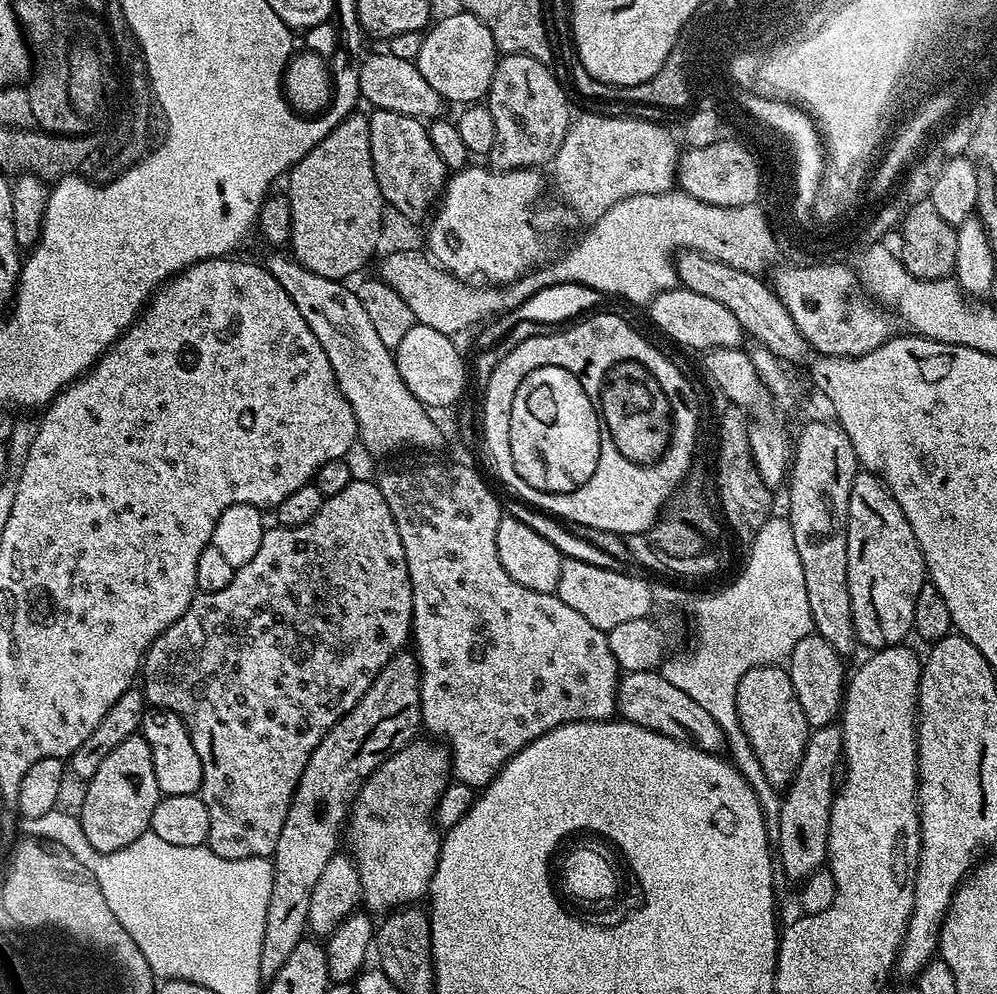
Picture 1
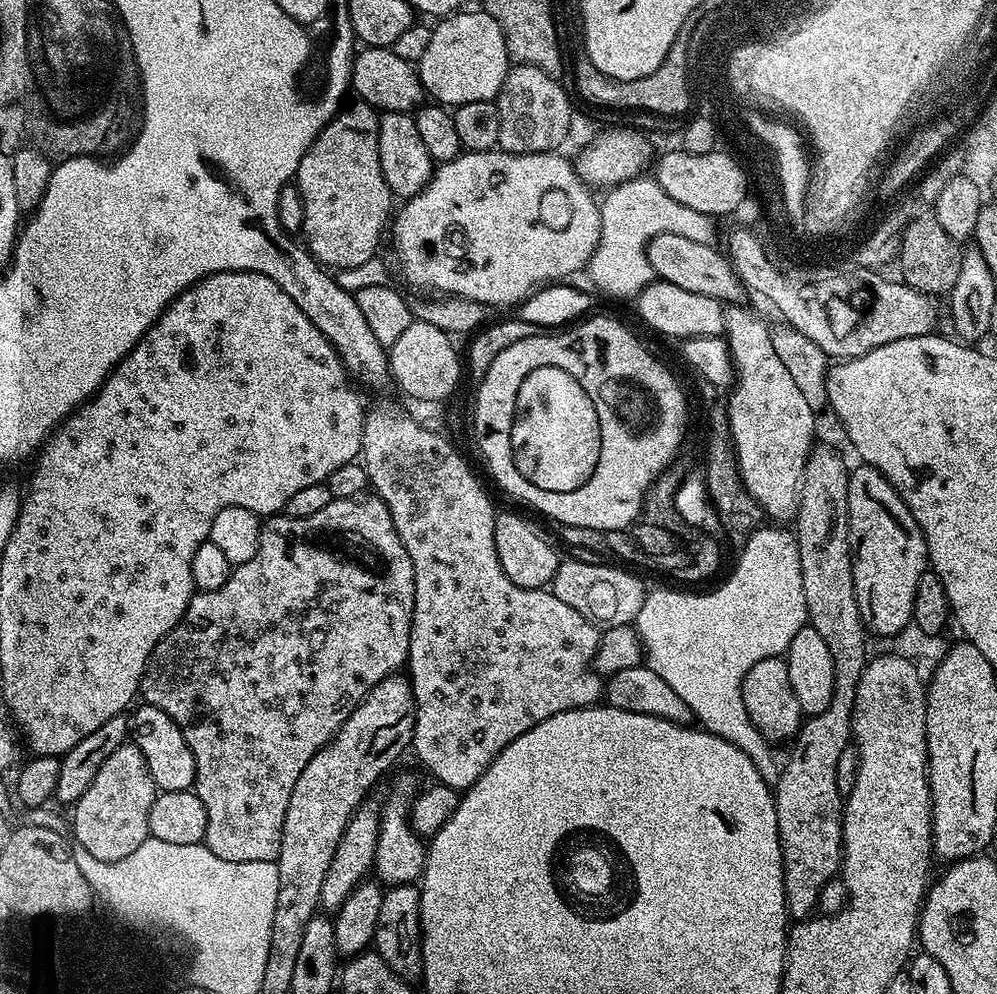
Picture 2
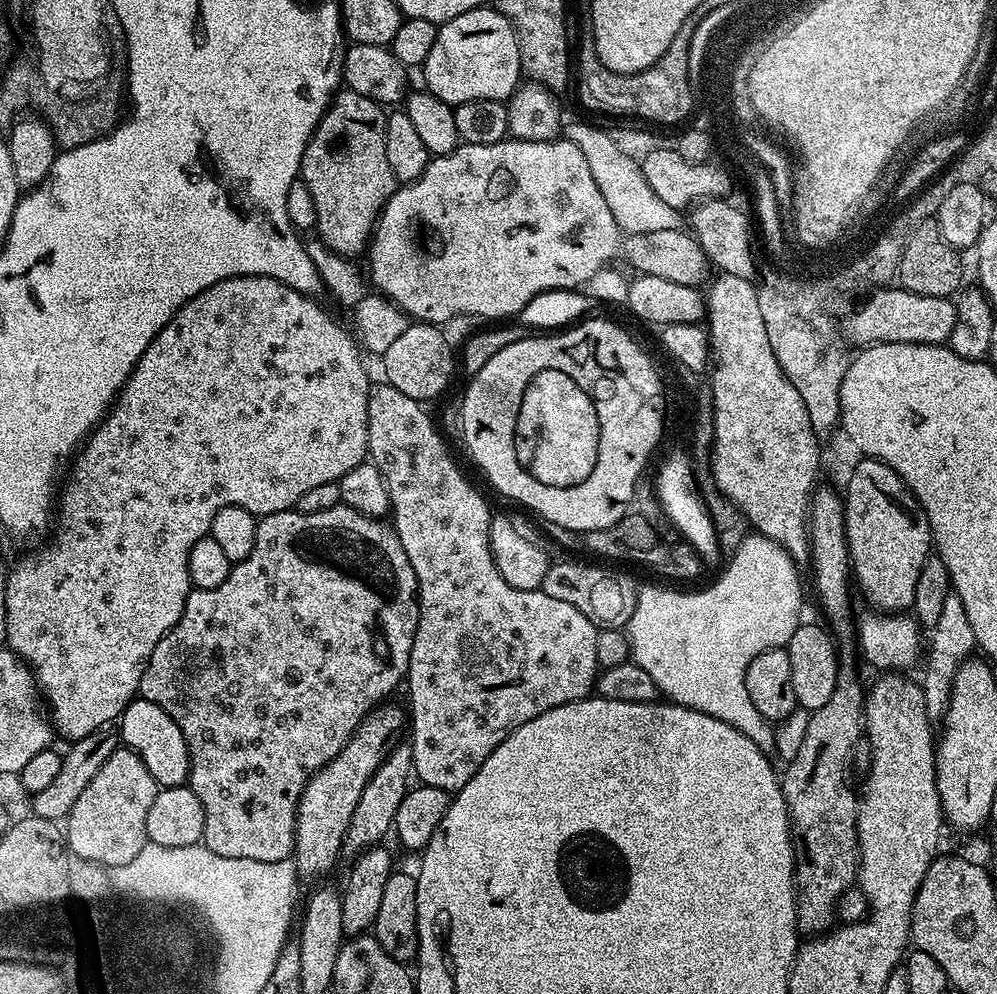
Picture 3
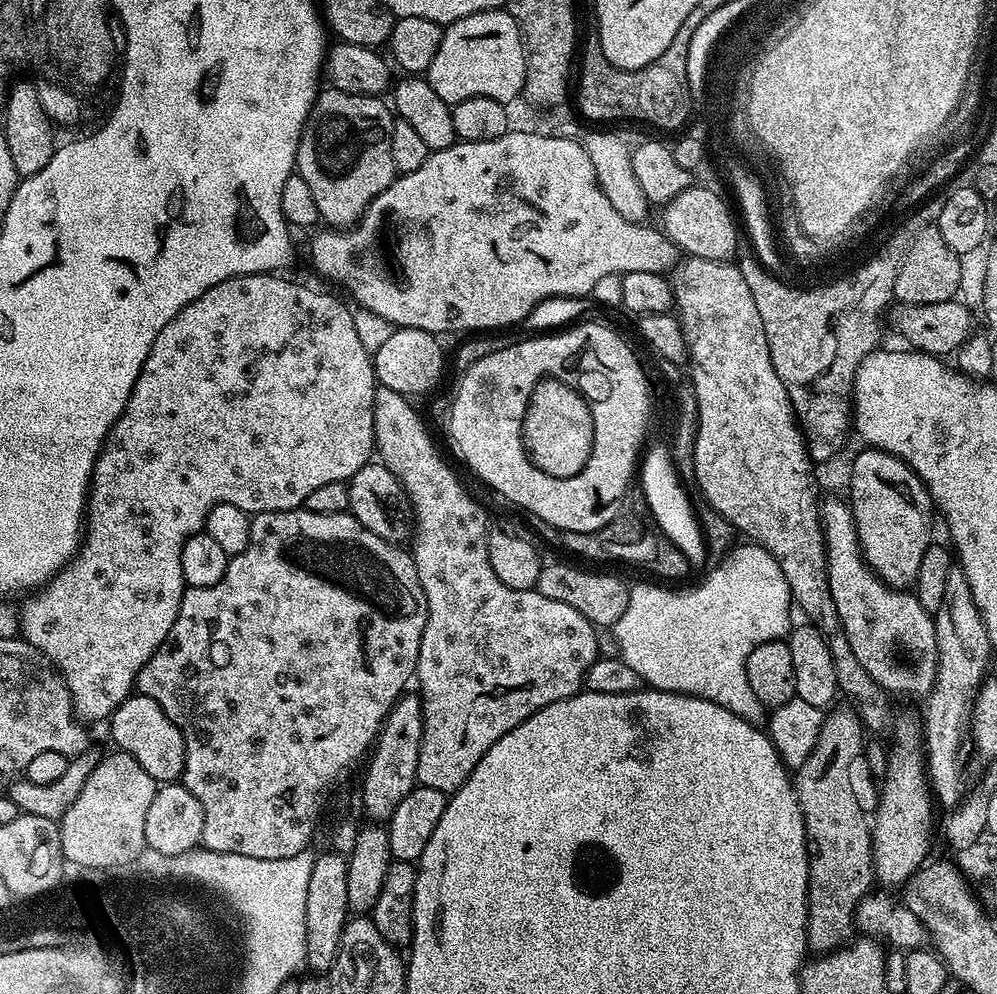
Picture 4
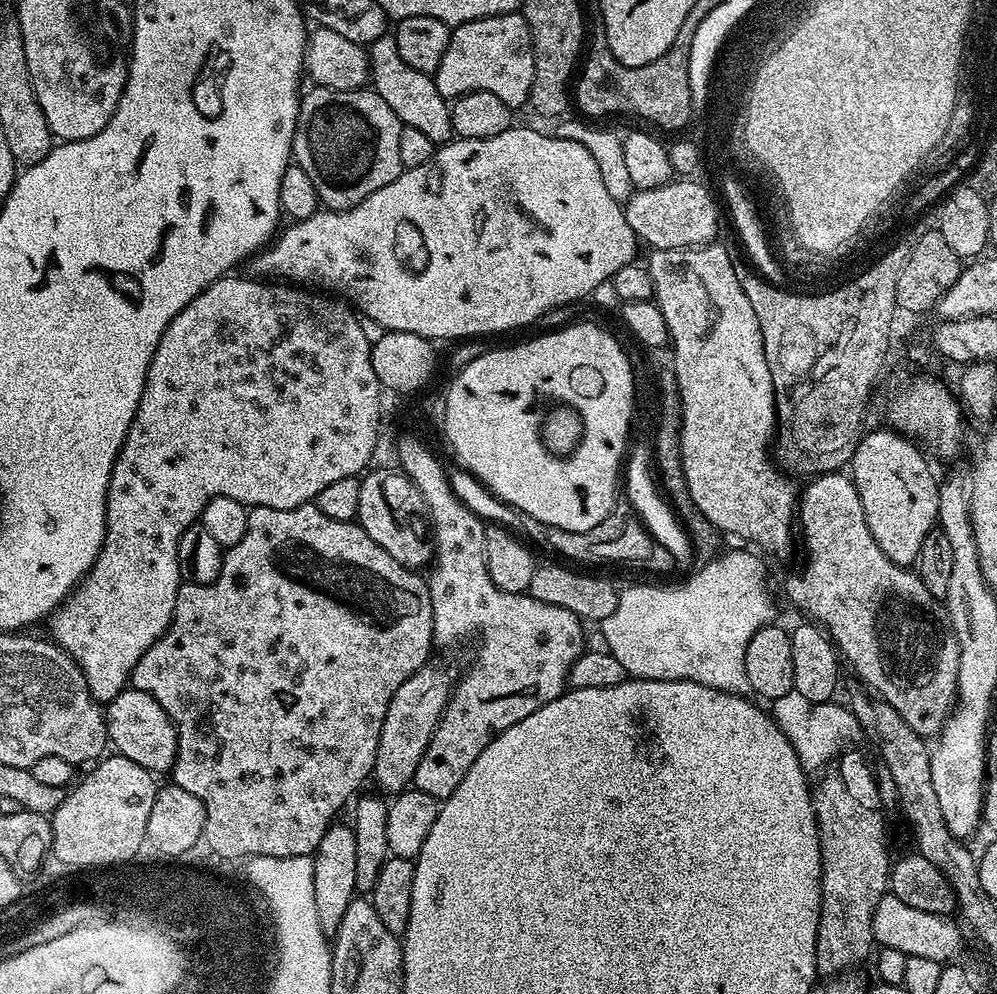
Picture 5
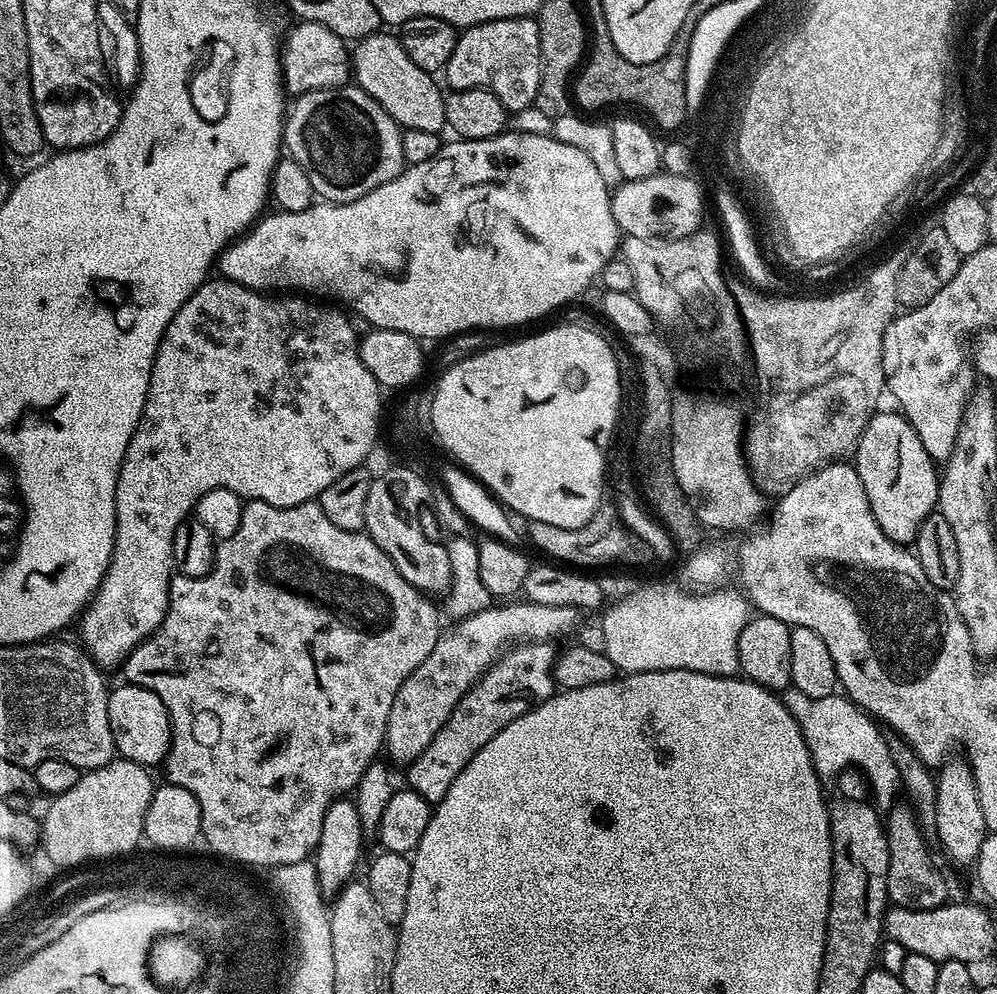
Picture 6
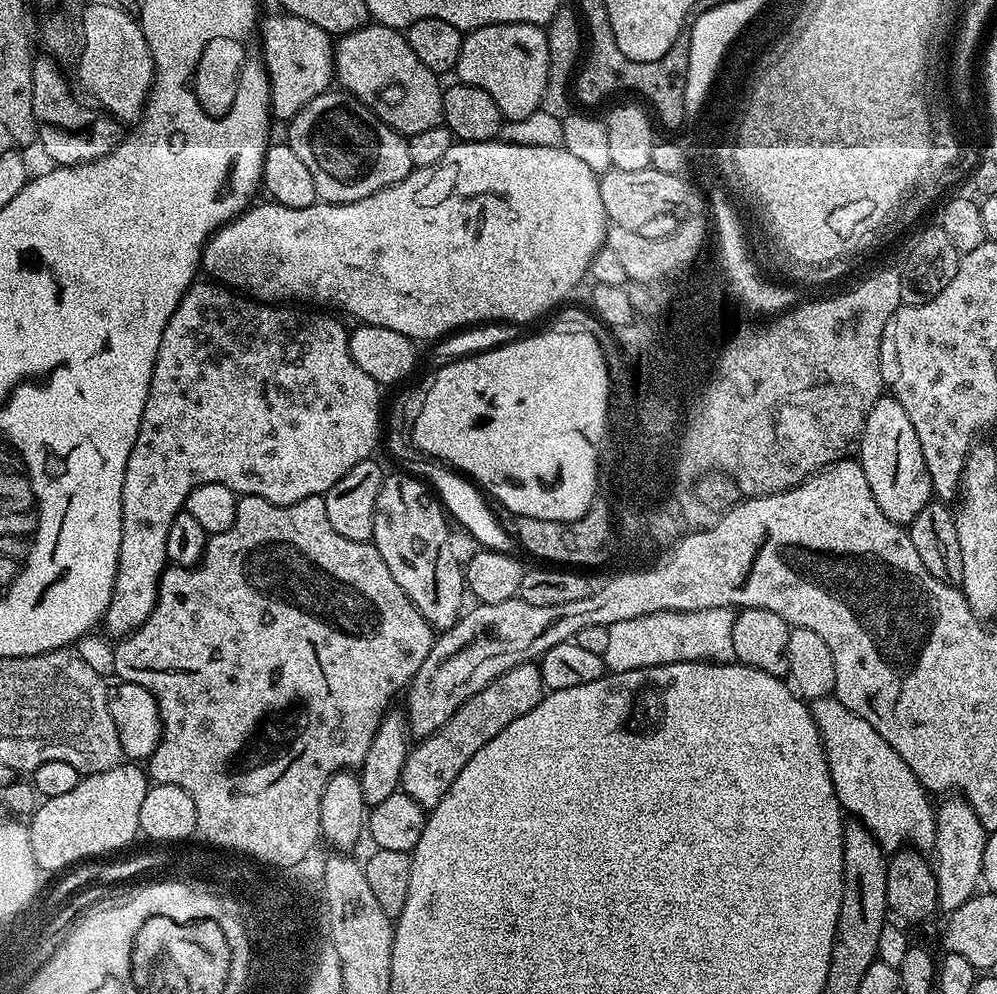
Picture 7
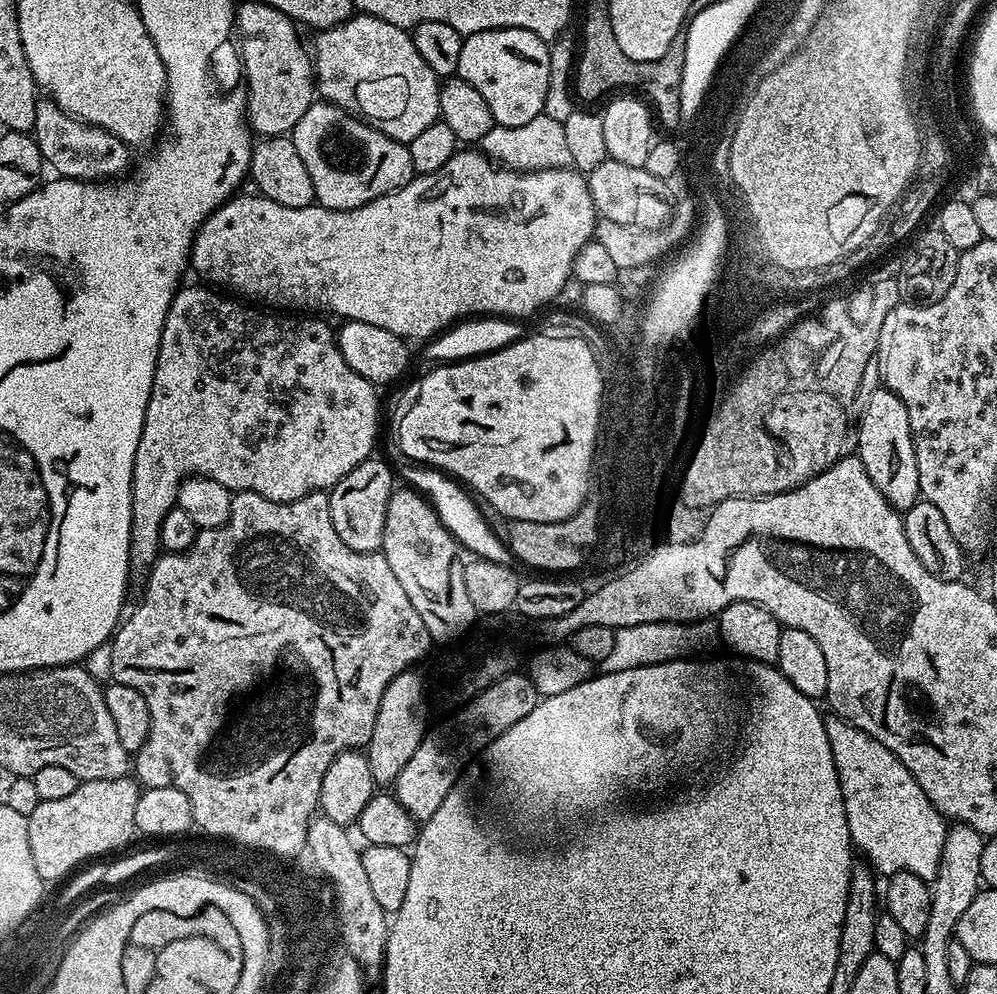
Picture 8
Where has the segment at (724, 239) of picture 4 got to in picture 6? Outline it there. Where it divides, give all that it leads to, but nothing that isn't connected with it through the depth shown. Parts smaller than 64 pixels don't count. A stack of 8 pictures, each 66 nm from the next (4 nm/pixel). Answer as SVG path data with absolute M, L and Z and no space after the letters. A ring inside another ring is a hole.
M663 170L650 178L624 180L611 189L612 213L614 222L624 236L647 238L647 240L677 240L683 236L694 234L705 223L704 192L700 189L698 179L691 176L675 176Z

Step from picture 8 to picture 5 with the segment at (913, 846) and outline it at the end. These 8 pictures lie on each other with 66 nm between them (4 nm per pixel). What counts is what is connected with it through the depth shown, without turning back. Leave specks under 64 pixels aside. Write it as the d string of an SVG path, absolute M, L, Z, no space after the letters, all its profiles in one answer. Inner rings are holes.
M795 689L773 699L770 714L798 754L799 764L809 774L824 767L832 758L839 757L846 749L860 742L862 733L857 719L849 709L837 701L812 702Z

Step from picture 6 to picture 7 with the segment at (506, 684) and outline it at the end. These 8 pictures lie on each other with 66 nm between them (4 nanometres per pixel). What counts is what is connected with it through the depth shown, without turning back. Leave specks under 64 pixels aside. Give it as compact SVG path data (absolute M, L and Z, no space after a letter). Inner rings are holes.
M535 663L511 668L506 674L490 682L486 690L462 702L462 706L454 710L450 722L443 724L432 736L423 737L417 743L420 745L417 748L415 745L409 751L402 770L400 788L426 810L438 806L438 802L446 798L446 790L454 786L454 778L462 774L462 766L466 766L466 762L470 762L470 758L474 758L474 754L478 754L478 750L482 750L482 746L486 746L486 742L490 742L494 734L502 734L502 730L506 730L506 726L514 722L514 718L530 714L530 710L538 706L545 694L543 676Z

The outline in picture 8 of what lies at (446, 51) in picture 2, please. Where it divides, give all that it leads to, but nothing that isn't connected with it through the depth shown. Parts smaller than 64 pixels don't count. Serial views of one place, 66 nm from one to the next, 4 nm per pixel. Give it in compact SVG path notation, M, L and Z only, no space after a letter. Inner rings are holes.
M495 28L473 32L464 37L462 54L458 57L456 76L468 82L485 98L496 124L526 126L530 118L538 118L544 111L546 94L550 86L550 44L530 30L521 28Z

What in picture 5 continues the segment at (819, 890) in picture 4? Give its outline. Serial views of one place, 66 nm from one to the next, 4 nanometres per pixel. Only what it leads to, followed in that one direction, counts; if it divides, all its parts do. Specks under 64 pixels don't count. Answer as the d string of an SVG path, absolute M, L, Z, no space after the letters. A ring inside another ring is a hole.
M831 774L824 776L820 781L815 781L812 788L812 805L820 831L820 849L822 850L822 878L820 879L820 925L818 926L818 942L816 943L816 971L821 977L831 978L843 976L845 972L859 969L859 964L864 959L871 957L874 952L874 941L872 939L872 923L874 922L874 906L885 896L890 888L890 859L888 860L888 836L884 833L884 820L875 812L875 807L869 806L865 801L853 798L847 794L840 775Z

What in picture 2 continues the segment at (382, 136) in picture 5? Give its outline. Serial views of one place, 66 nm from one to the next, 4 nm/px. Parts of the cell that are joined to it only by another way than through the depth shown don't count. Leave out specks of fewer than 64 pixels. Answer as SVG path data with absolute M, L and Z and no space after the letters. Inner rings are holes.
M355 102L341 107L332 121L316 136L316 140L306 150L298 166L294 183L302 194L304 207L303 243L317 262L332 270L361 266L375 257L380 244L380 235L385 235L386 225L394 212L394 197L386 178L382 178L382 162L378 158L378 126L381 113L370 104Z

